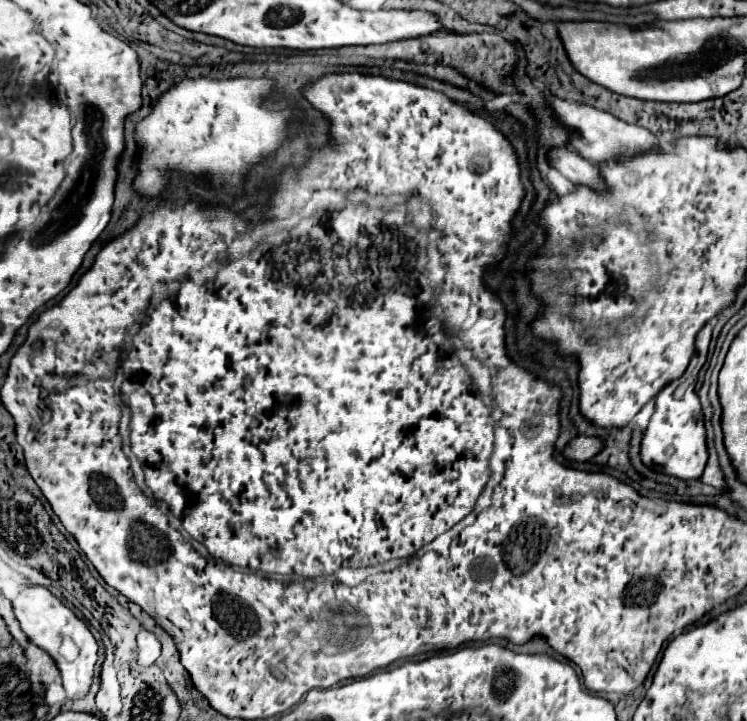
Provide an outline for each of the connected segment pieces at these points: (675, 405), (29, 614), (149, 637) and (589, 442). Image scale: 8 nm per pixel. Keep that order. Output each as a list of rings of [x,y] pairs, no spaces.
[[[706,324],[704,332],[700,332],[700,340],[696,340],[696,356],[692,356],[692,364],[688,372],[680,380],[674,380],[672,384],[668,384],[664,392],[660,392],[660,396],[656,398],[656,412],[652,414],[650,424],[642,438],[642,448],[640,448],[642,464],[648,466],[650,470],[676,476],[680,480],[700,480],[708,460],[704,418],[702,418],[702,408],[694,392],[694,386],[698,380],[698,372],[704,366],[708,356],[710,336],[712,336],[712,328],[710,324]]]
[[[30,586],[20,592],[20,596],[12,602],[14,614],[24,630],[24,634],[32,640],[32,644],[44,648],[56,662],[64,690],[68,698],[74,698],[78,694],[86,694],[92,684],[94,664],[96,664],[96,650],[98,644],[88,630],[88,626],[70,610],[66,608],[60,598],[56,598],[48,588],[44,586]]]
[[[140,630],[136,642],[138,642],[138,664],[140,666],[152,666],[160,656],[160,650],[162,650],[160,642],[148,630]]]
[[[574,438],[566,444],[566,448],[562,450],[562,456],[566,460],[574,460],[574,462],[584,462],[590,460],[592,456],[596,456],[602,450],[602,442],[598,438]]]

